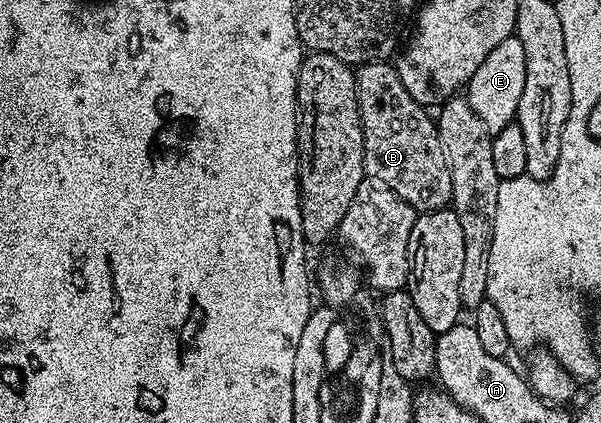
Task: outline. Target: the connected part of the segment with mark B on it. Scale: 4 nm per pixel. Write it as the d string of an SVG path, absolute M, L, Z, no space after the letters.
M389 61L361 63L354 79L364 136L365 177L396 192L416 212L447 209L451 205L452 172L448 172L435 119L426 115L427 107L408 94Z

